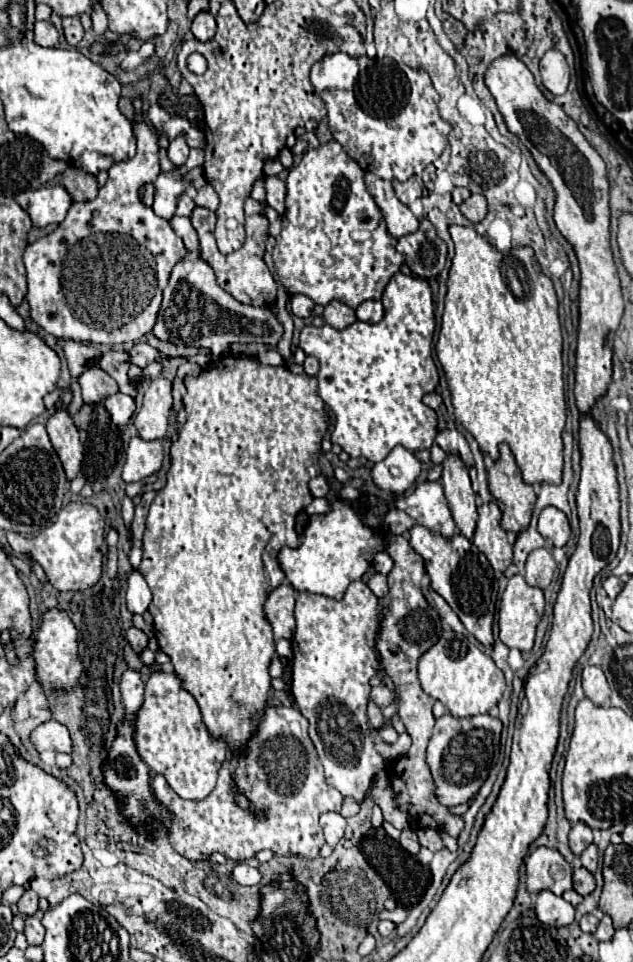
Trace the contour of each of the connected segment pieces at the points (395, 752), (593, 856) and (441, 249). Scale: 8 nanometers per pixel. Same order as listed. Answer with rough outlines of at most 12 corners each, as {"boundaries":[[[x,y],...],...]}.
{"boundaries":[[[404,732],[398,741],[377,741],[375,749],[384,759],[394,760],[407,753],[410,736]],[[589,844],[579,858],[589,872],[597,868],[597,846]],[[433,224],[397,242],[405,264],[419,278],[437,278],[447,246]]]}

